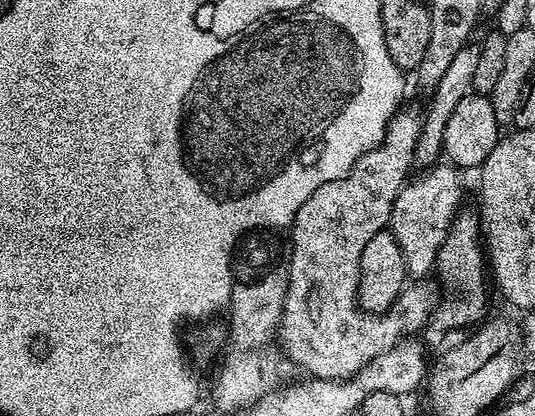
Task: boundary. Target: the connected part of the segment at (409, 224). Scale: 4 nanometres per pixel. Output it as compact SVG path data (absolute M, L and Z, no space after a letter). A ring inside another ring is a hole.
M439 161L428 166L424 175L410 180L399 190L393 201L389 230L401 245L408 276L423 277L436 266L439 250L451 228L451 222L459 214L463 203L463 175L460 168ZM415 179L415 180L414 180ZM463 203L463 204L462 204ZM415 275L415 276L414 276Z

